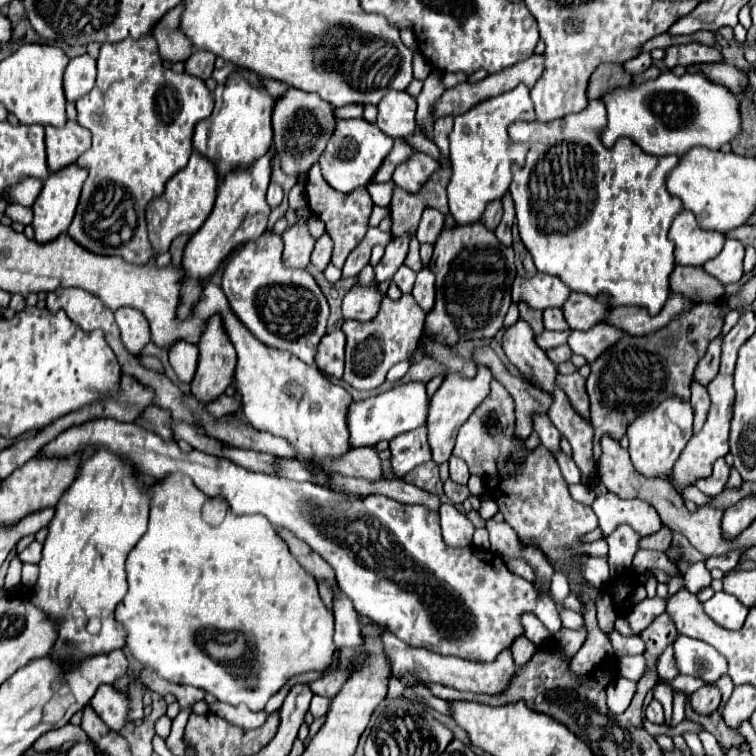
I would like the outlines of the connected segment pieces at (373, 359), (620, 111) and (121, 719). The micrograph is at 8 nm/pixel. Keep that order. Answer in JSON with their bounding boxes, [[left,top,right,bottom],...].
[[343,294,425,390],[601,72,741,154],[91,686,131,730]]

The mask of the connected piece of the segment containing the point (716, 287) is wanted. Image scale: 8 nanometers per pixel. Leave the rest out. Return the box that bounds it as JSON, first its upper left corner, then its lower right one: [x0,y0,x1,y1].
[669,264,725,302]

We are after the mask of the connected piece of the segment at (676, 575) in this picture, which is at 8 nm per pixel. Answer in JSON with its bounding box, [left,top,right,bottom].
[632,549,683,594]

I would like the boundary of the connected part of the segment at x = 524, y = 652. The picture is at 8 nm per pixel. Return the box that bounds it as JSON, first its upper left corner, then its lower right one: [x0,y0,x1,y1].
[511,636,537,666]

